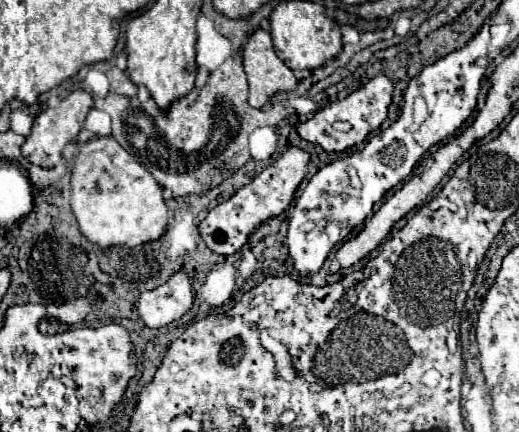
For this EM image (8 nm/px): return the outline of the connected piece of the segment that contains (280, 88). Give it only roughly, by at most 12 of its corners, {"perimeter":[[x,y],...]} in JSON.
{"perimeter":[[261,28],[247,38],[249,104],[263,108],[297,86]]}

